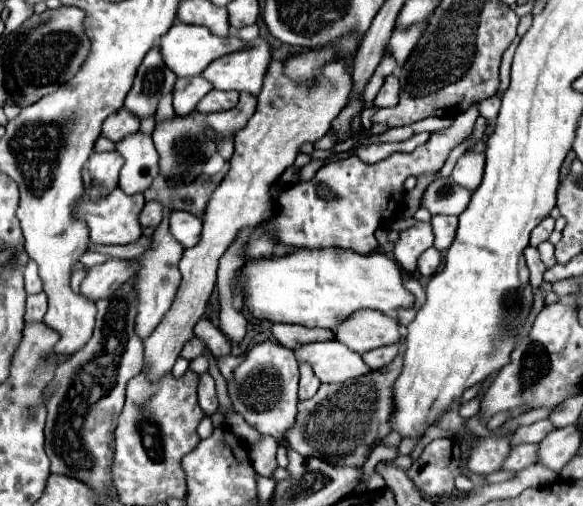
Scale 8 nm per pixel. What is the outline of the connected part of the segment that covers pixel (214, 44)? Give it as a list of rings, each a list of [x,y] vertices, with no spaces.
[[[175,23],[163,37],[161,37],[161,55],[165,65],[169,65],[169,69],[173,69],[173,73],[177,77],[195,77],[201,75],[205,71],[205,67],[229,53],[235,53],[239,49],[249,49],[249,43],[237,39],[233,33],[227,37],[217,37],[213,35],[209,29],[205,27],[197,27],[197,25],[185,25],[185,23]]]

